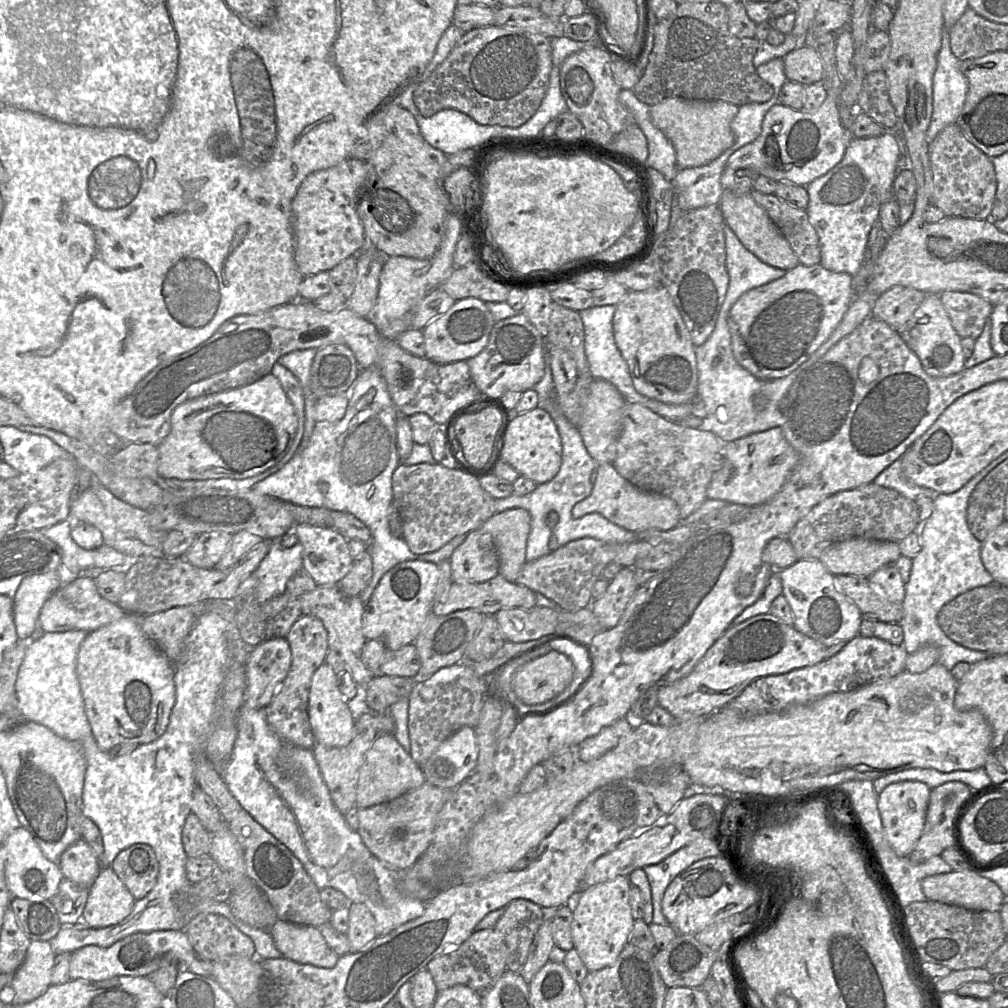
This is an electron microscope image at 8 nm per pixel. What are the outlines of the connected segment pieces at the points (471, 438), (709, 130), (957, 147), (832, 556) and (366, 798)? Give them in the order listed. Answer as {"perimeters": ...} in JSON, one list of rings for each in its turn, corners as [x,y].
{"perimeters":[[[[489,405],[466,413],[456,421],[454,431],[468,464],[482,467],[488,462],[503,419],[503,411]]],[[[670,97],[649,107],[650,118],[671,141],[680,169],[699,167],[719,157],[734,143],[730,124],[739,106],[722,100],[697,100]]],[[[957,123],[939,132],[928,144],[928,154],[933,174],[931,203],[941,209],[946,217],[989,218],[996,201],[994,165],[987,155],[965,137]]],[[[852,538],[829,545],[821,552],[819,560],[832,575],[869,578],[876,570],[886,565],[893,565],[900,556],[898,542]]],[[[382,733],[367,751],[358,774],[356,806],[369,808],[391,801],[402,794],[417,789],[426,782],[422,768],[407,753],[393,734]]]]}

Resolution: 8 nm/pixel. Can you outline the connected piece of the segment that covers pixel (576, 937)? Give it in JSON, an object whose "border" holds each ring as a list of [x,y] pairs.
{"border":[[[618,876],[613,880],[582,888],[572,904],[571,925],[574,949],[589,972],[612,966],[629,943],[634,927],[630,905],[628,876]]]}

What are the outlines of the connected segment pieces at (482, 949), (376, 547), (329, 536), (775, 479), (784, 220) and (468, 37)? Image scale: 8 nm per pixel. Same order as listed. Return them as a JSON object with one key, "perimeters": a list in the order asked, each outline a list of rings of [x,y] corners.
{"perimeters":[[[[494,929],[474,931],[459,947],[435,957],[428,965],[436,988],[442,991],[456,985],[464,985],[481,996],[485,994],[507,971],[508,948],[503,937]]],[[[374,368],[361,369],[347,393],[350,400],[344,417],[337,422],[317,422],[307,446],[278,472],[255,484],[252,490],[259,495],[276,497],[304,507],[349,512],[361,520],[372,534],[367,551],[372,557],[373,575],[359,595],[366,604],[381,578],[393,567],[405,561],[422,560],[440,564],[449,560],[467,534],[454,537],[437,551],[414,554],[401,537],[391,532],[392,475],[401,463],[396,434],[400,413],[385,380]]],[[[296,524],[294,532],[303,545],[303,568],[318,586],[337,585],[351,571],[355,561],[350,555],[349,540],[333,528]]],[[[780,427],[726,443],[724,463],[712,476],[706,491],[707,499],[746,506],[760,505],[778,493],[798,461],[797,452],[786,441]]],[[[752,189],[750,194],[785,236],[799,264],[820,264],[819,238],[806,210],[790,205],[775,194],[763,194],[755,189]]],[[[497,26],[478,28],[463,34],[447,58],[425,81],[415,82],[418,83],[418,87],[414,91],[414,104],[424,117],[430,117],[440,110],[454,109],[466,114],[480,125],[497,125],[502,127],[518,128],[529,121],[540,107],[549,86],[549,78],[552,68],[553,62],[550,39],[518,28],[503,28]]]]}

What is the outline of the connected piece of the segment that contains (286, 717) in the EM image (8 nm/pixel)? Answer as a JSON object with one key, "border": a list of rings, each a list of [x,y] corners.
{"border":[[[306,615],[299,618],[292,625],[286,639],[292,652],[291,666],[286,678],[274,694],[271,703],[264,708],[265,715],[271,729],[282,740],[312,750],[316,740],[309,721],[309,694],[315,671],[326,662],[329,650],[328,633],[319,618]]]}

